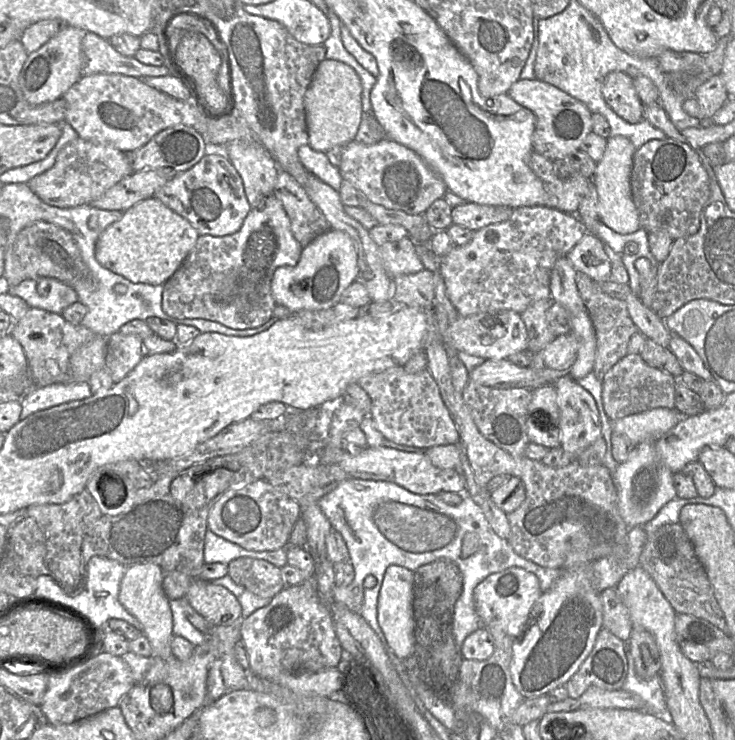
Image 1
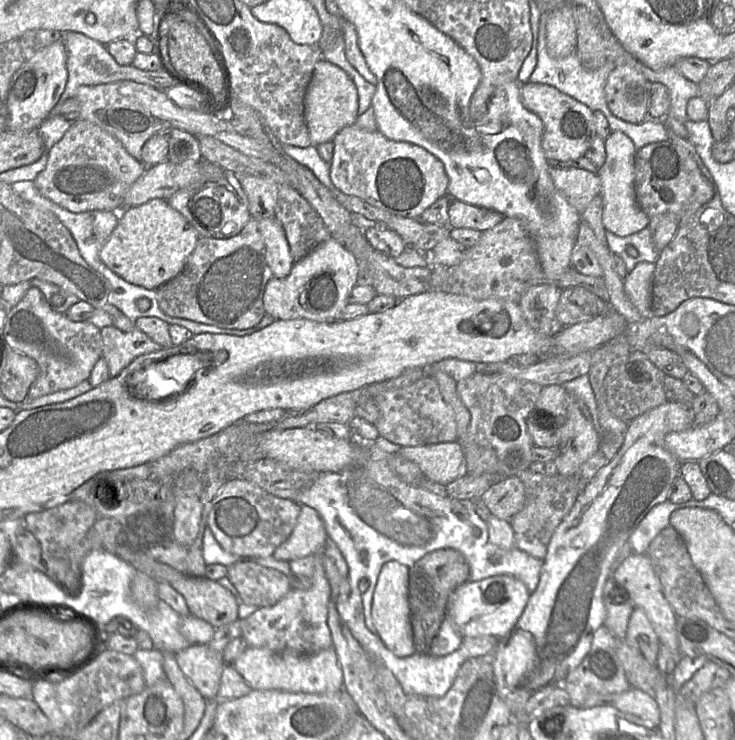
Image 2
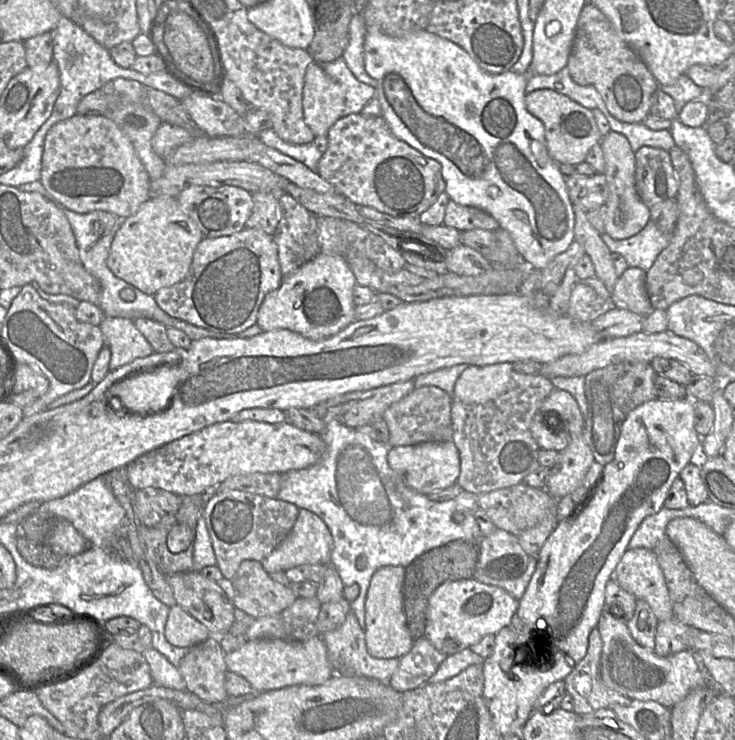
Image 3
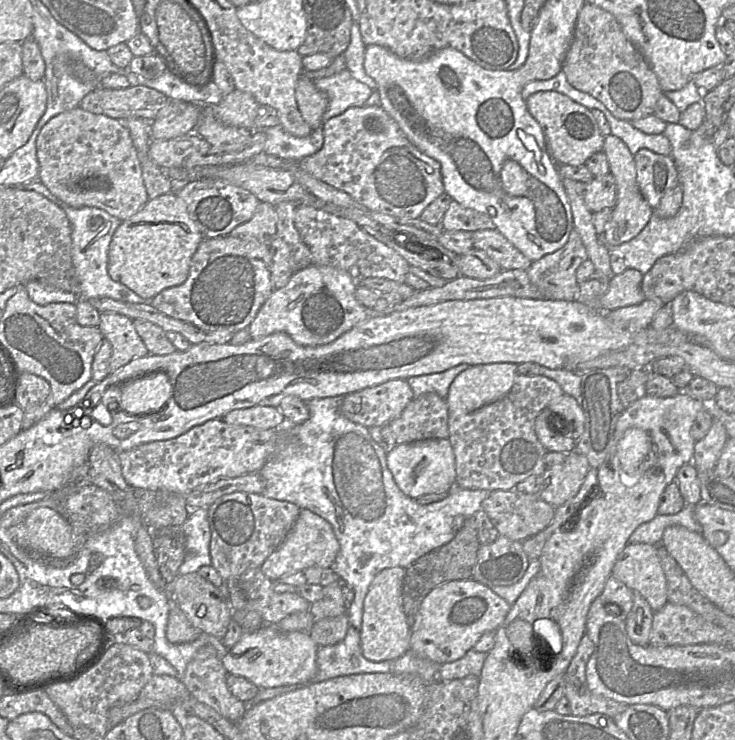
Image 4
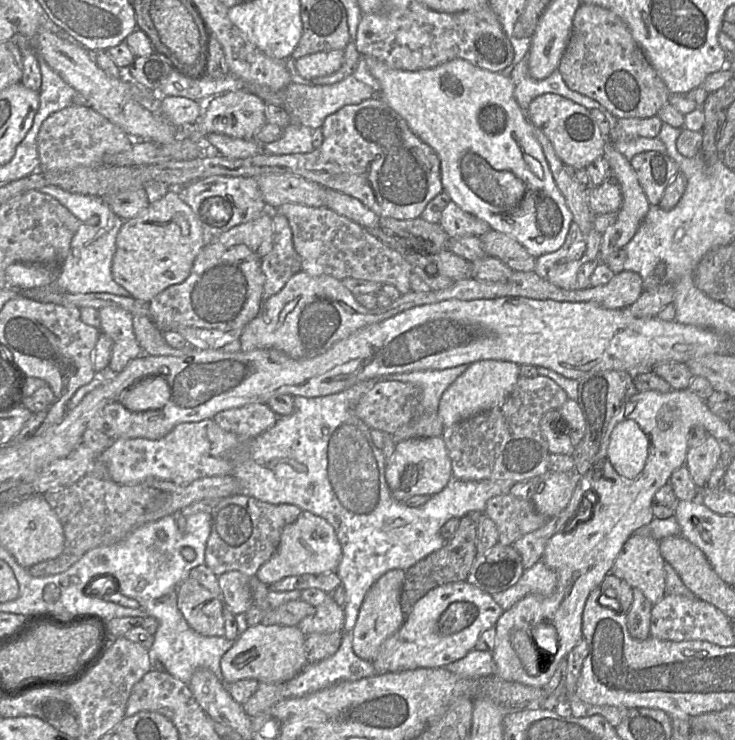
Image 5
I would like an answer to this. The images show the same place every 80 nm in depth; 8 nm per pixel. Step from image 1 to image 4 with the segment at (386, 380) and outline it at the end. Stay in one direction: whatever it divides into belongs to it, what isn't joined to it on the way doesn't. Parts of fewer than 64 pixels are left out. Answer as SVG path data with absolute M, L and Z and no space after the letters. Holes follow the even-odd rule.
M428 392L414 397L389 425L396 443L448 439L449 411L446 399Z

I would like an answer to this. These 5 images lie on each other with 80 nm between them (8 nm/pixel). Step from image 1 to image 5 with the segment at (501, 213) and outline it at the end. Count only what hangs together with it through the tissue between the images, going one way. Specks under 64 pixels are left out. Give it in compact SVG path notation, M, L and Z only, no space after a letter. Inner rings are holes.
M452 200L444 208L439 225L450 238L481 237L491 230L487 222L463 211Z

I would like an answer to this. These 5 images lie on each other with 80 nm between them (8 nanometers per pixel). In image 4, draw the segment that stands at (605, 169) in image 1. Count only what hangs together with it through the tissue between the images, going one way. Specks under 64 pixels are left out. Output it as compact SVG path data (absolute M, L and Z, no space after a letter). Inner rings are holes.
M613 134L605 136L603 152L607 157L609 172L614 176L617 188L617 201L612 208L611 219L606 226L603 238L608 245L618 246L632 240L644 229L653 214L653 208L639 189L634 155L623 140Z

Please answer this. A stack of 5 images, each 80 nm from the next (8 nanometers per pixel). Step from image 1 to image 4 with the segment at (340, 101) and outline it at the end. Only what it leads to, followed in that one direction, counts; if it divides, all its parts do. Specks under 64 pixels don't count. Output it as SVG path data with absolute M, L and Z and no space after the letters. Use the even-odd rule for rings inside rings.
M301 76L296 84L295 97L298 109L310 128L322 127L328 97L315 86L314 80Z

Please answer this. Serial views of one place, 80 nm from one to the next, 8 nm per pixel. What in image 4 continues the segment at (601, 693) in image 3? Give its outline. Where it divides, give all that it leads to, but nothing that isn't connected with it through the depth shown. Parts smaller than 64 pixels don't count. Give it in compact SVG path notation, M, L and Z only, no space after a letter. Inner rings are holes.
M584 634L565 672L565 697L569 700L571 714L574 716L601 713L614 718L623 713L629 705L595 695L589 690L586 665L593 649L593 642Z

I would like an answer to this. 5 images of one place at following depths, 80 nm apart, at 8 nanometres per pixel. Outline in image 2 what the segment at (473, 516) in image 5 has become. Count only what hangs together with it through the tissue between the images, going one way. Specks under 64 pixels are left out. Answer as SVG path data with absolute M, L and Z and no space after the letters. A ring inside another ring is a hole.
M451 548L435 550L409 568L408 603L416 606L411 617L415 653L429 654L446 618L452 593L469 579L470 569L464 555Z

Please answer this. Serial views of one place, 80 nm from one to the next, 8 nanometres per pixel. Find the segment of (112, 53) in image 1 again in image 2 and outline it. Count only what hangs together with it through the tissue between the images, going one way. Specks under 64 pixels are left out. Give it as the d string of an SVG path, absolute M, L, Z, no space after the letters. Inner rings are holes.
M66 31L62 34L61 39L67 52L68 79L59 102L64 102L67 99L75 97L79 87L84 85L99 85L120 80L131 80L148 84L163 91L175 85L170 72L164 66L161 66L160 70L150 71L141 70L132 64L121 65L109 53L106 45L90 38L84 33Z

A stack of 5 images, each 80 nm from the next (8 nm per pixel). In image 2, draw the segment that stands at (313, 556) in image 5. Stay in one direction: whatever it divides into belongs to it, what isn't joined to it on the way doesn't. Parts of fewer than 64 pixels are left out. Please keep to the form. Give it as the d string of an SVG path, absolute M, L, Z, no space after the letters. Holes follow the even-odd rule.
M301 506L290 536L280 544L272 556L277 560L292 560L316 555L328 543L326 526L318 513L309 506Z

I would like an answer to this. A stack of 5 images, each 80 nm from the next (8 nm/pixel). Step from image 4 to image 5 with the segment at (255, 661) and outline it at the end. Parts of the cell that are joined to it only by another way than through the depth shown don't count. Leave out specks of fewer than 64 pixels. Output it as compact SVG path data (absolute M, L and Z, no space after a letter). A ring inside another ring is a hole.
M257 624L248 626L220 660L225 684L252 678L259 683L283 683L293 679L308 664L305 651L306 636L298 626Z

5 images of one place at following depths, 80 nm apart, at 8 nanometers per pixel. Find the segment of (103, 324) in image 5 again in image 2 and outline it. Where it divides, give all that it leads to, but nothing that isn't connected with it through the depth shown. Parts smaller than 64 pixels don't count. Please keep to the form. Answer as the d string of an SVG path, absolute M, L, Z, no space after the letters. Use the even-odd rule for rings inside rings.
M115 325L106 326L101 329L101 336L102 356L107 361L110 377L117 376L137 357L162 348L137 327L122 331Z

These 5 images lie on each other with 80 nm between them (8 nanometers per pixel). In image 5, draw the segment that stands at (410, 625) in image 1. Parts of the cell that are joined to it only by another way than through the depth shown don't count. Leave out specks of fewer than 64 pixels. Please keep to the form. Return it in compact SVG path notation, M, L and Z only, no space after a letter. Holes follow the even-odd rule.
M389 570L370 587L365 595L356 624L352 630L352 648L359 658L372 662L381 644L402 626L405 614L401 609L400 596L404 576L404 570Z

